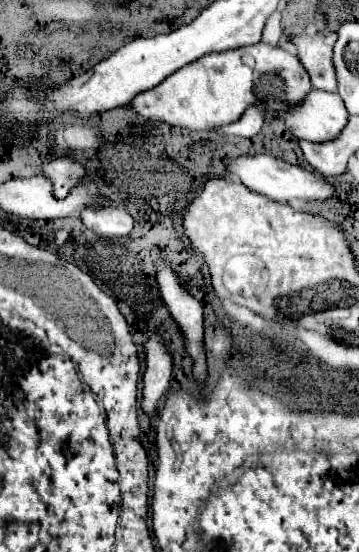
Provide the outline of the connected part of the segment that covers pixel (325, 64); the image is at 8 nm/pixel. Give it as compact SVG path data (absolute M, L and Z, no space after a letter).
M316 34L292 36L292 42L298 48L298 58L310 74L312 86L326 92L336 92L336 70L332 66L332 48L336 34Z

